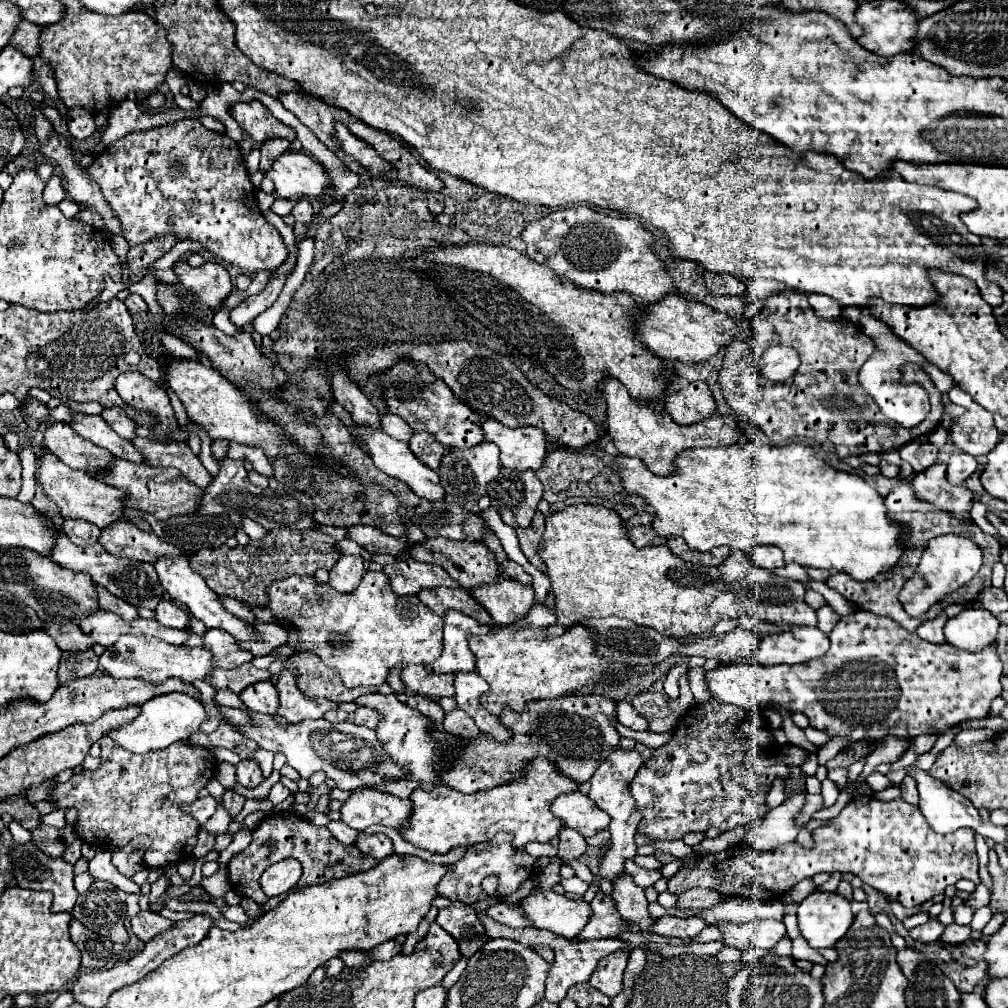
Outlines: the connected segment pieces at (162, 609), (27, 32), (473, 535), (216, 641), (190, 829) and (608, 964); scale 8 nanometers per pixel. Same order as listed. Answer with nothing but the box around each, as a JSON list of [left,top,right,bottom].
[[156,602,188,628],[8,20,40,56],[464,514,486,540],[202,630,252,668],[52,738,214,868],[588,950,628,998]]

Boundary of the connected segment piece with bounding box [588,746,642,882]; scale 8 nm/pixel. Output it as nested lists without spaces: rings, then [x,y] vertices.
[[[618,746],[616,750],[612,750],[612,754],[608,754],[608,758],[598,766],[598,770],[592,776],[592,788],[588,794],[598,804],[598,808],[602,808],[612,818],[612,822],[608,826],[608,830],[612,834],[612,840],[610,840],[612,844],[600,864],[600,876],[608,878],[610,882],[616,878],[616,874],[624,872],[624,860],[636,856],[634,834],[636,834],[636,826],[640,822],[640,812],[634,806],[634,800],[628,792],[628,784],[632,782],[632,778],[640,766],[642,766],[642,756],[636,750],[626,750],[626,748]]]

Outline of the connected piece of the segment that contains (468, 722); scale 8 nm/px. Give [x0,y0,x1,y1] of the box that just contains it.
[442,708,480,738]

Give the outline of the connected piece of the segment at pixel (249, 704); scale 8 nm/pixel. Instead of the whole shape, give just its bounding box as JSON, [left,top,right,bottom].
[240,682,278,714]

